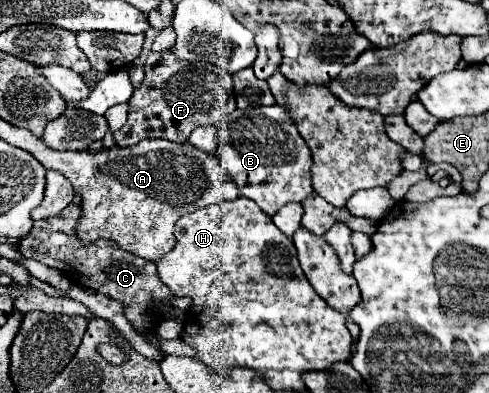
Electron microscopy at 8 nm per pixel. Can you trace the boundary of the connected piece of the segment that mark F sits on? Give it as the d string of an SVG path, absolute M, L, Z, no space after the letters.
M170 51L150 53L144 63L144 71L144 83L130 97L128 123L114 133L118 147L132 147L142 139L152 137L168 139L174 143L186 143L192 129L200 125L214 125L224 115L236 109L232 77L226 71L196 69L192 63L174 59Z

